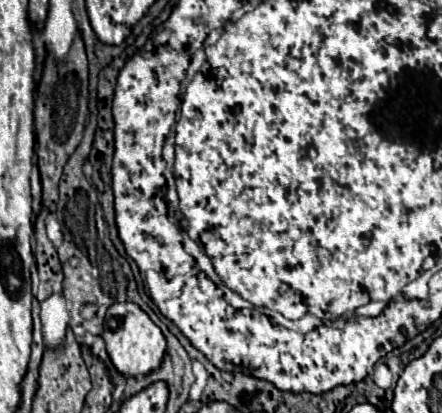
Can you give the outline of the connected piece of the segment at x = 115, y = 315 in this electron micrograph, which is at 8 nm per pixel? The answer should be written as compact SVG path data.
M114 302L110 310L106 310L104 332L102 338L106 342L106 350L118 372L140 376L156 370L166 352L166 338L162 330L150 320L150 316L134 302Z

